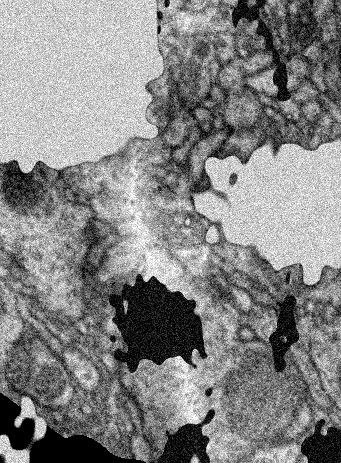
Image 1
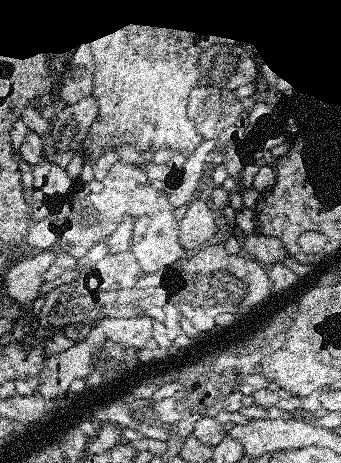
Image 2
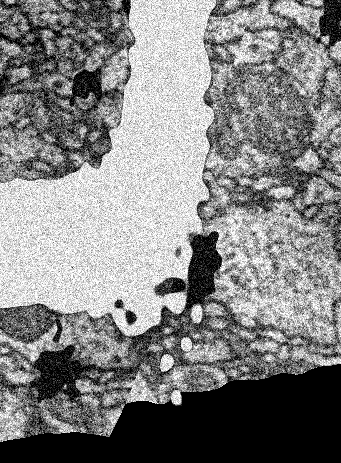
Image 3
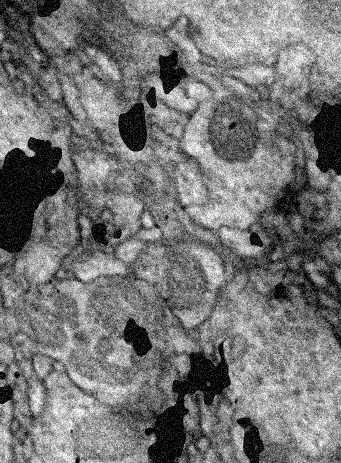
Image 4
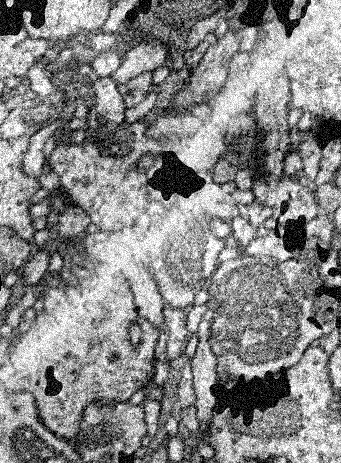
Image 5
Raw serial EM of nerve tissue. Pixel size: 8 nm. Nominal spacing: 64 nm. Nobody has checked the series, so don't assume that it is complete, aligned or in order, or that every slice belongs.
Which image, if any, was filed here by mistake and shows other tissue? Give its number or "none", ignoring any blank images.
none

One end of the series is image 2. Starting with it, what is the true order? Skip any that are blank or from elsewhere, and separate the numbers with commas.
2, 5, 4, 3, 1

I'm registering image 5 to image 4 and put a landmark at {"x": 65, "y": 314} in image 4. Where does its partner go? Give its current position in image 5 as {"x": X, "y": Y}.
{"x": 306, "y": 292}

